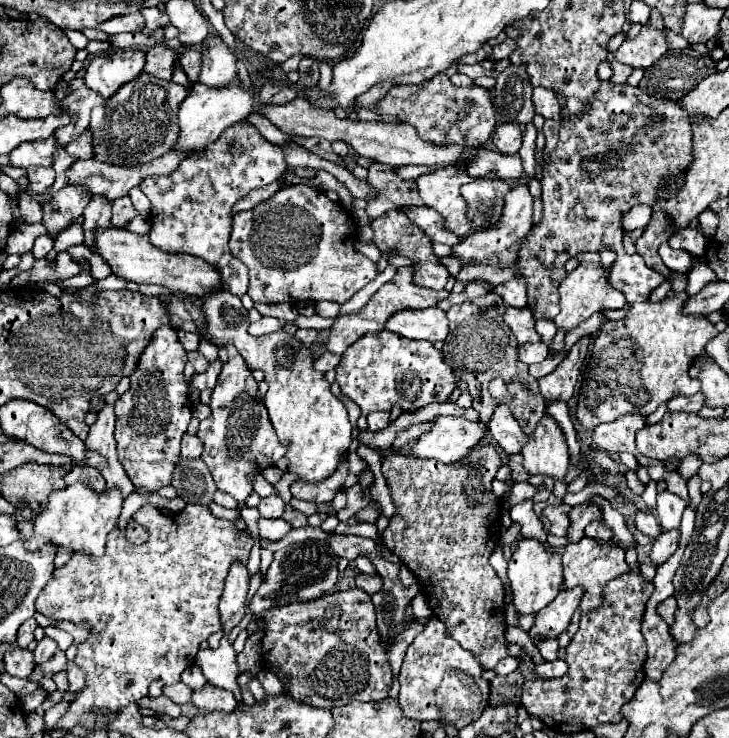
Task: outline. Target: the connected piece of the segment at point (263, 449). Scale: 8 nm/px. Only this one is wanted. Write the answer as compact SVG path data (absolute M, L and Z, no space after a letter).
M223 345L219 347L219 359L223 369L211 395L211 415L199 423L197 437L203 441L201 461L209 467L217 489L229 493L243 505L245 499L253 493L251 477L255 471L263 471L265 467L275 465L285 455L287 447L277 439L263 401L255 399L257 383L239 351L231 345Z

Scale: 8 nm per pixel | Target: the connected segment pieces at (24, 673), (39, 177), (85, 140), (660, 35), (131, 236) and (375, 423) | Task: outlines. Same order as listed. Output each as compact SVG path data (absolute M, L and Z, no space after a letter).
M13 649L5 655L5 669L9 675L15 677L29 677L35 669L35 659L33 653L27 649Z
M29 167L27 169L27 177L29 177L29 189L35 195L43 195L55 183L55 171L53 169Z
M85 129L75 141L67 145L67 153L79 159L91 159L93 157L93 145L91 145L91 131Z
M647 21L637 37L623 41L623 45L615 53L615 59L633 69L647 69L669 49L665 35L665 29L655 29Z
M97 229L93 239L93 251L105 259L113 275L133 283L155 283L171 291L181 291L185 295L207 295L209 291L219 291L219 273L205 261L191 255L173 255L155 249L147 235L137 235L127 229Z
M375 411L367 415L367 429L369 431L381 431L389 423L389 411Z

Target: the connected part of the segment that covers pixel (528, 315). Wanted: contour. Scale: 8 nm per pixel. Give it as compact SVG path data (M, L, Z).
M507 307L505 315L503 315L503 321L509 325L509 329L513 331L513 335L515 335L519 345L541 341L539 333L535 331L533 313L527 307L525 309L511 309L511 307Z

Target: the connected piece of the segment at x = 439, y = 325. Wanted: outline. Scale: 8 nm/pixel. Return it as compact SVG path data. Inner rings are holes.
M419 309L419 311L403 311L391 317L385 325L387 331L395 331L409 339L427 339L431 343L443 341L449 333L449 321L443 309Z

